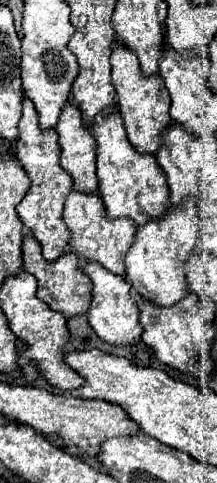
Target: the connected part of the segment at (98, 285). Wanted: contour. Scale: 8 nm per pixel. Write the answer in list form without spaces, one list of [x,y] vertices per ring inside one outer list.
[[[84,260],[84,274],[92,280],[92,302],[88,308],[88,322],[94,328],[94,332],[106,340],[108,344],[132,344],[140,340],[142,326],[138,322],[138,308],[132,300],[132,286],[126,282],[124,276],[108,272],[102,264]]]

